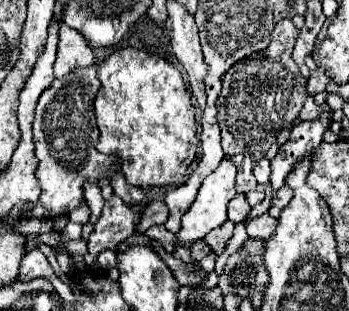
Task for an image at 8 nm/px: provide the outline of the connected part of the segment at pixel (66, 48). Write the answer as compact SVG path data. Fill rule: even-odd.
M62 25L60 27L60 41L58 41L58 57L54 63L56 77L64 77L70 71L78 67L92 67L94 65L94 53L90 45L76 33L76 29Z

